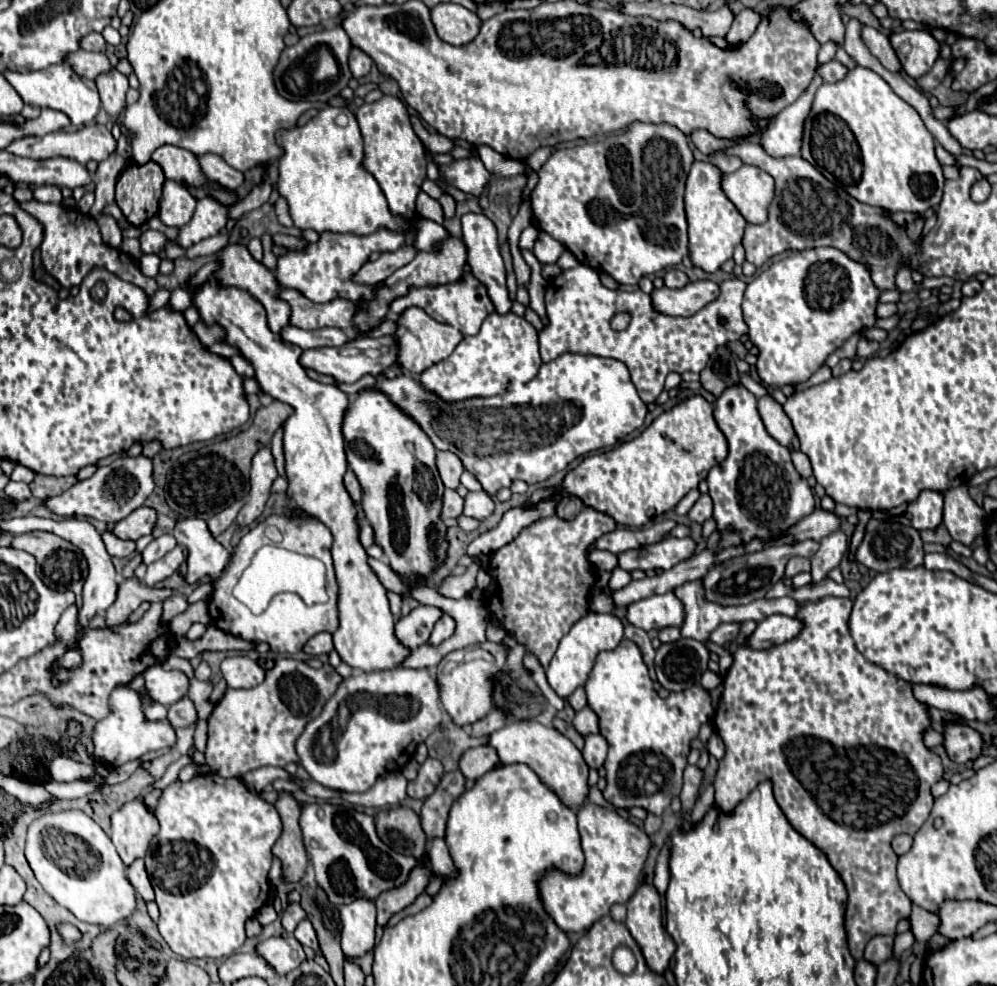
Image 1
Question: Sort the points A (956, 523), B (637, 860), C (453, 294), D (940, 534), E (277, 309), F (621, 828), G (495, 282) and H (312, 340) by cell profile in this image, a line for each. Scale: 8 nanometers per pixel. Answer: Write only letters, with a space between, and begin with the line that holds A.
A
B F
C
D
E
G
H

